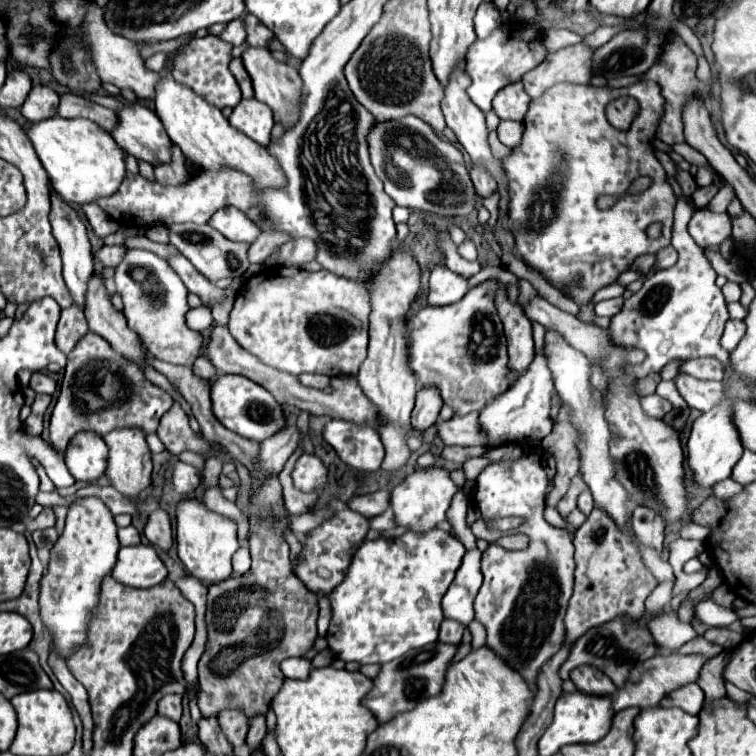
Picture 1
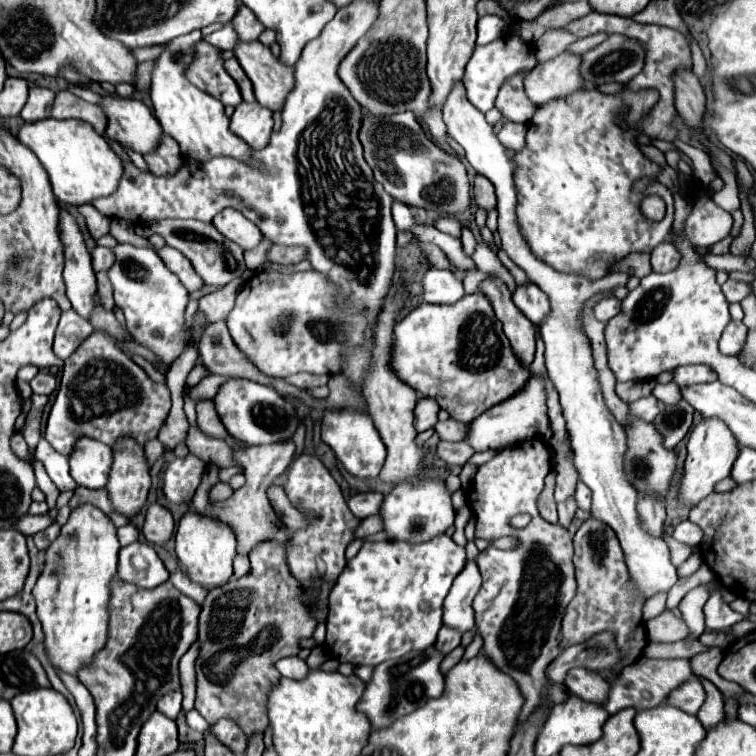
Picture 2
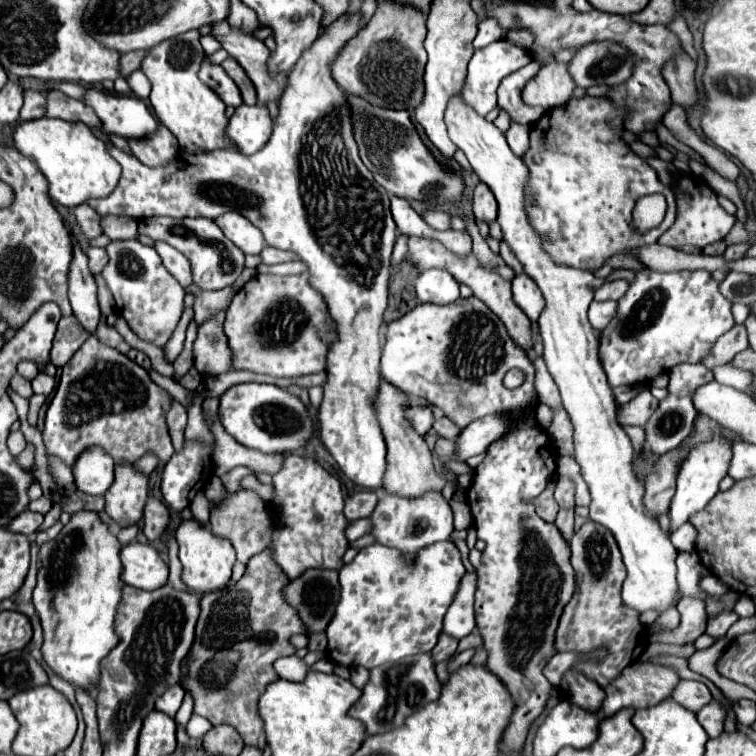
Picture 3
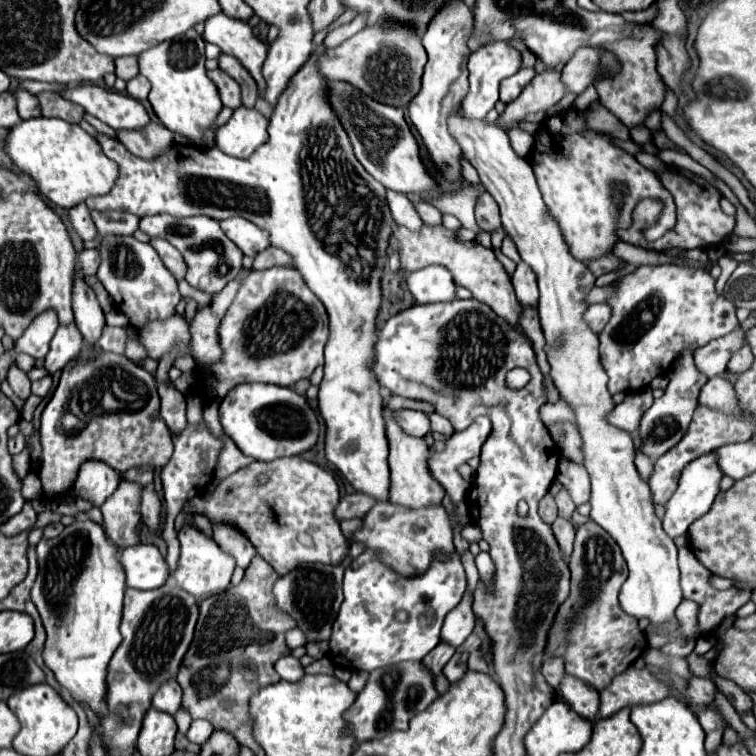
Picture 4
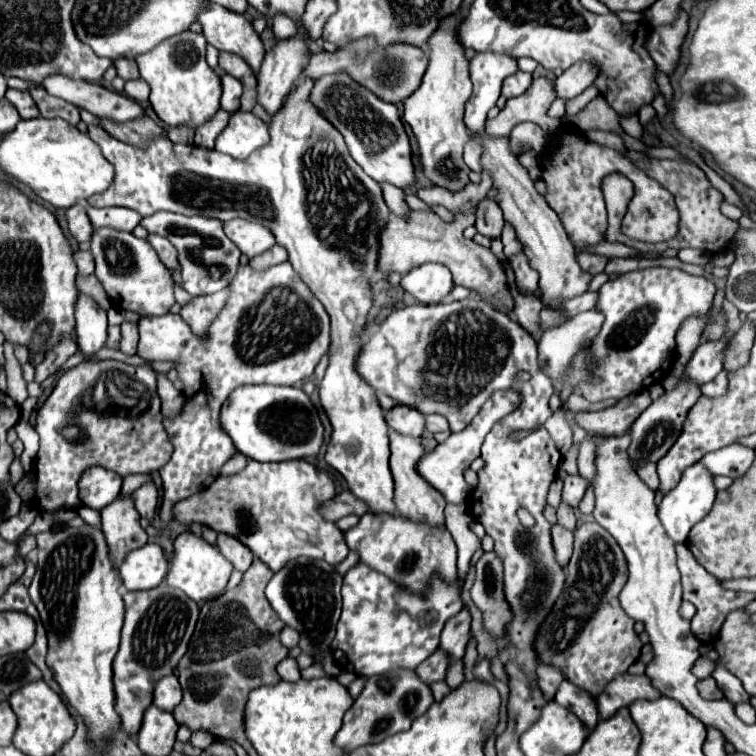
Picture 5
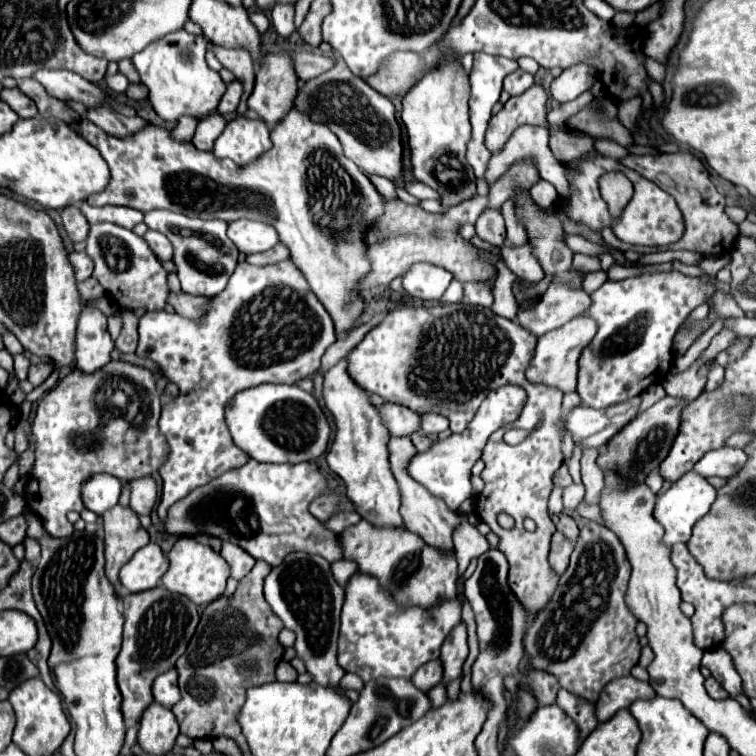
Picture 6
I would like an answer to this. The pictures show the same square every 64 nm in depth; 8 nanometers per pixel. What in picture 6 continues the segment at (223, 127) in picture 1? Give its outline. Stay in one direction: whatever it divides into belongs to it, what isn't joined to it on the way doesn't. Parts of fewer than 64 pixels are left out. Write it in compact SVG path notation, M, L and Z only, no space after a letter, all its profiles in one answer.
M176 30L150 42L148 48L132 56L140 80L148 88L148 100L160 118L168 122L178 120L184 114L200 118L216 110L226 84L218 72L208 68L204 60L206 48L208 44L204 44L204 36L192 36L186 30Z

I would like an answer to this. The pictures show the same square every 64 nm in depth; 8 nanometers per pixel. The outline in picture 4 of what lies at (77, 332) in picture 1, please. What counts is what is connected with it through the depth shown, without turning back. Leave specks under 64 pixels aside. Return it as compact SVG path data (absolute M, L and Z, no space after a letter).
M70 324L68 328L58 328L50 342L50 350L44 358L46 372L52 376L54 372L62 370L80 350L82 350L82 340L76 324Z

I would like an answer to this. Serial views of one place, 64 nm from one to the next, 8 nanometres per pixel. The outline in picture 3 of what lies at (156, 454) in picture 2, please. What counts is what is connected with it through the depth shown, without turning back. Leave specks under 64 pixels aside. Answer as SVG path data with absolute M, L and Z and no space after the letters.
M146 454L146 456L142 456L142 458L138 460L138 468L140 468L140 470L136 470L136 472L144 474L144 476L150 476L150 474L154 472L156 464L158 464L158 458L156 458L154 454Z

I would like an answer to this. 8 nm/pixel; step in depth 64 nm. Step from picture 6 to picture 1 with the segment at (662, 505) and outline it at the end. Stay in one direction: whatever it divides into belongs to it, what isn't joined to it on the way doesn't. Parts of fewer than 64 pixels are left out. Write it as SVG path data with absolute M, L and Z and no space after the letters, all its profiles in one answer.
M726 400L712 412L704 412L692 424L692 432L690 432L690 440L688 440L688 466L694 472L694 476L692 476L694 484L698 488L710 490L716 482L726 480L730 476L732 468L736 466L736 462L740 460L742 452L744 452L744 446L740 442L736 426L732 424L732 418L728 412L728 400Z

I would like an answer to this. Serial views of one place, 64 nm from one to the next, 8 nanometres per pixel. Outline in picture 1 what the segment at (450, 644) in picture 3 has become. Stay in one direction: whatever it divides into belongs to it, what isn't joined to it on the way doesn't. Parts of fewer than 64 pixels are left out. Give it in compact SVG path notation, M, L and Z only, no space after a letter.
M444 620L442 626L440 626L440 636L438 636L438 642L444 642L444 644L460 644L460 638L462 638L462 632L464 632L464 626L462 624L456 624L456 622L450 622L450 620Z

